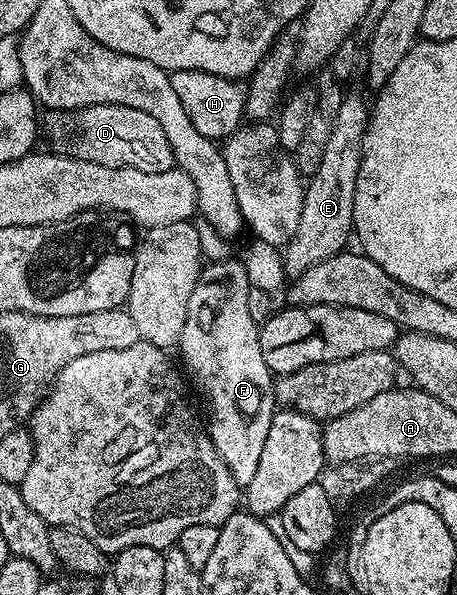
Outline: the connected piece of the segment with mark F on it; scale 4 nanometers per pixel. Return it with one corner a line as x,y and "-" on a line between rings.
226,260
222,262
212,262
204,265
199,272
199,279
193,288
193,296
189,296
189,312
185,316
185,328
181,332
177,343
177,350
183,353
183,362
191,369
191,374
195,377
195,382
201,389
207,393
207,402
211,405
211,426
209,422
209,433
213,444
217,448
217,452
225,464
229,468
235,481
239,483
240,487
246,488
249,480
253,480
253,472
257,472
257,464
261,460
261,448
265,444
265,436
269,432
269,424
271,423
271,415
277,409
275,401
275,391
273,389
273,375
271,370
265,364
265,356
261,356
261,344
259,343
259,327
260,323
253,320
253,316
249,316
249,311
246,303
246,298
249,297
249,288
251,284
246,278
246,268
242,261

